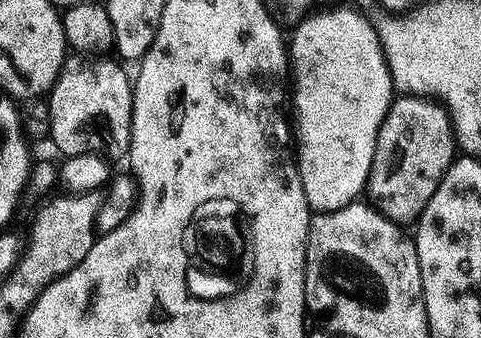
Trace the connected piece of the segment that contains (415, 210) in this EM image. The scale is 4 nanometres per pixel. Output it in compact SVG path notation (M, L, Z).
M428 96L397 97L377 132L377 146L366 185L367 197L387 218L419 219L457 154L452 117L439 101Z

